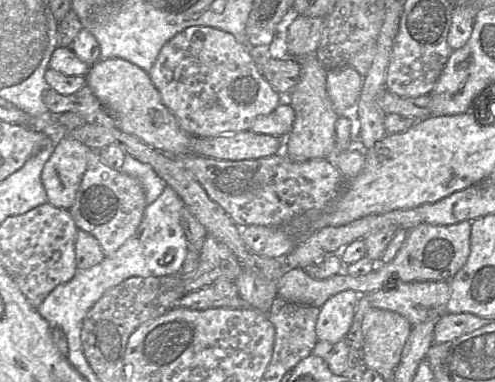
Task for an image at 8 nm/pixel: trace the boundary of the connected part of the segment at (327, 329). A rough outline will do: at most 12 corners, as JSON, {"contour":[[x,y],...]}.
{"contour":[[345,290],[320,308],[318,341],[348,333],[361,295]]}

